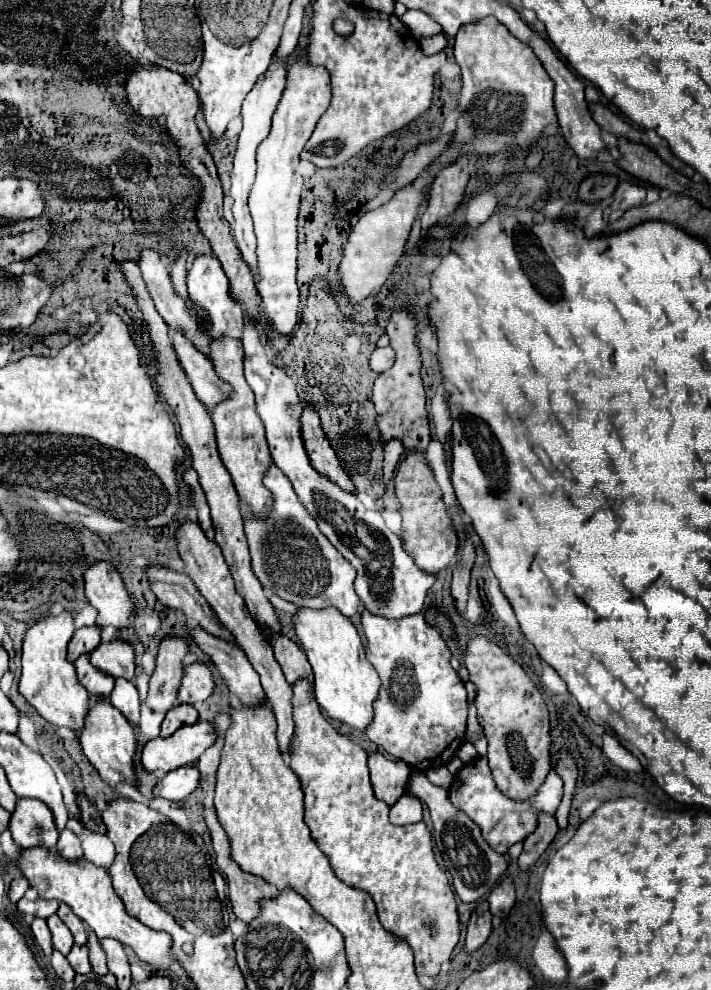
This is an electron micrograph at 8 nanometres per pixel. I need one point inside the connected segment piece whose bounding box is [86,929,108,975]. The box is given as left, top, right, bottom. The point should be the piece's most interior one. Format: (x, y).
(97, 958)

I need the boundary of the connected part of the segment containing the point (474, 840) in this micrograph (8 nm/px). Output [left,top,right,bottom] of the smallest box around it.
[404,771,508,903]

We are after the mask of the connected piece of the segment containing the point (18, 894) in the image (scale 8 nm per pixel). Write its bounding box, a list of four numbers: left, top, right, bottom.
[8,875,30,903]

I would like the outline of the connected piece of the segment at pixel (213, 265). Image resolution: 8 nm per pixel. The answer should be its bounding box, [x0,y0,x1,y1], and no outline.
[188,253,244,337]

